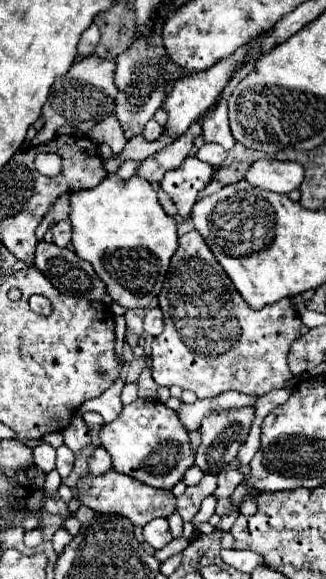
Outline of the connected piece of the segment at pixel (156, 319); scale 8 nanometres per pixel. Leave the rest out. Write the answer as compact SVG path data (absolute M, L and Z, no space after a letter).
M159 307L147 311L143 325L145 325L145 331L147 331L151 337L155 337L155 335L159 335L159 333L163 331L163 315L161 315Z

